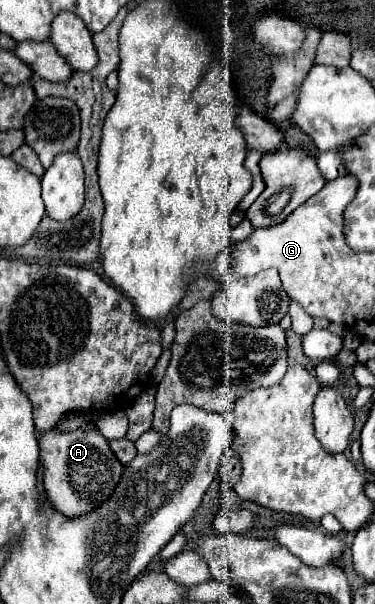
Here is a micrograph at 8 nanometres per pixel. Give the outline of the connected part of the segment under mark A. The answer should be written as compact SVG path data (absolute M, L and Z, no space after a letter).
M50 429L46 433L40 435L40 463L44 467L44 489L48 499L52 501L52 505L64 513L64 515L84 515L88 511L92 511L98 503L106 501L114 487L120 481L122 469L124 465L116 459L116 455L112 453L108 441L98 433L98 429L90 429L90 431L58 431L58 429Z

